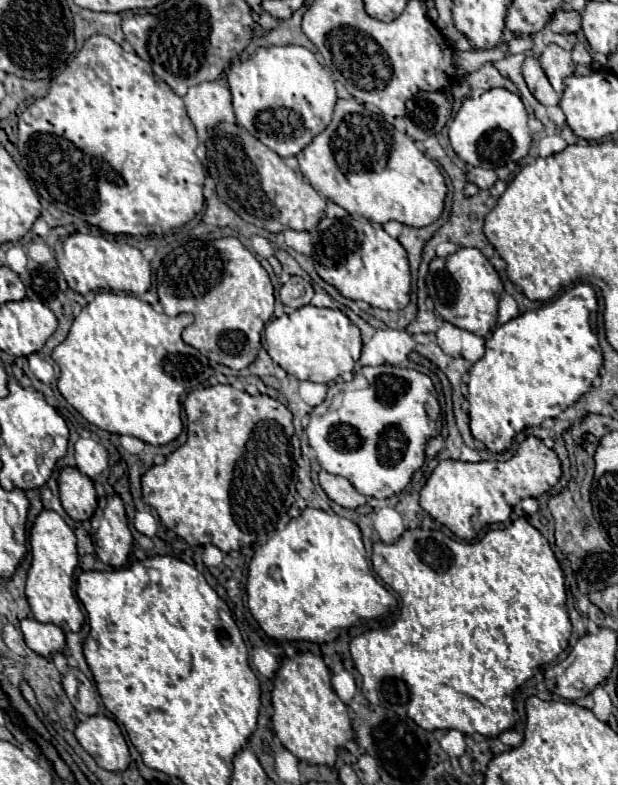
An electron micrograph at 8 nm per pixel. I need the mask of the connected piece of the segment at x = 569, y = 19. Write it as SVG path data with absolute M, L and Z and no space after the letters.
M558 9L552 15L548 27L554 33L576 33L580 29L580 13L572 9Z

